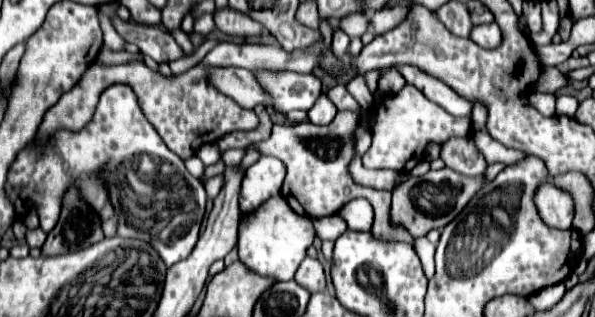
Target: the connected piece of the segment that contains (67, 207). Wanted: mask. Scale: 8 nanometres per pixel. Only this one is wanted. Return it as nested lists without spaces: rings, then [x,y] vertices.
[[[74,183],[62,197],[62,213],[56,227],[48,233],[42,245],[42,255],[64,255],[84,249],[104,239],[102,219],[80,197],[80,187]]]

